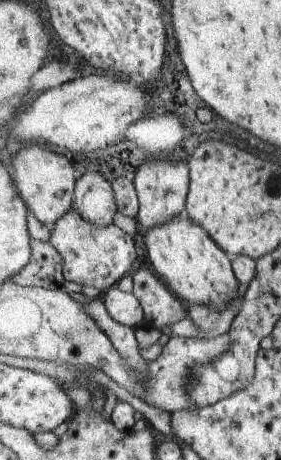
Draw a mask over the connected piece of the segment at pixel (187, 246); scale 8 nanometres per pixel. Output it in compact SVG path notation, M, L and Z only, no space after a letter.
M176 216L144 233L149 261L168 286L191 304L226 306L238 297L243 286L233 270L232 256L216 243L210 232L190 216Z

